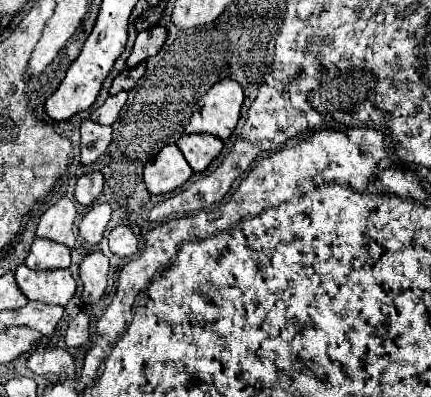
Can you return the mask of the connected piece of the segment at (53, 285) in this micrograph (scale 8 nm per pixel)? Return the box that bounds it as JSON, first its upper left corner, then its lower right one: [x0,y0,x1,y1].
[16,265,76,305]

